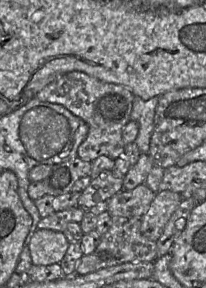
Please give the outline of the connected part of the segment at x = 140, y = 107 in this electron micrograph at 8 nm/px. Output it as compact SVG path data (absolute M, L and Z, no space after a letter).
M135 96L130 120L139 125L139 133L134 143L138 146L140 152L148 154L150 149L150 140L154 131L154 117L156 107L159 102L159 96L152 97L149 100L143 100Z

